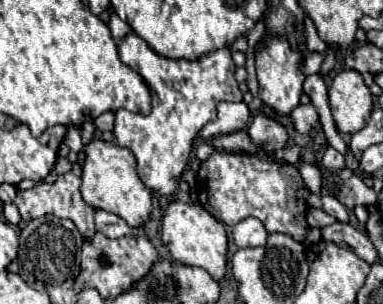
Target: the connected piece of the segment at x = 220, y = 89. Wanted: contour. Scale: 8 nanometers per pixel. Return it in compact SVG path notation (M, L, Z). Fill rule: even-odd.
M129 32L119 44L119 58L131 70L141 74L141 78L151 86L153 110L149 116L133 114L129 110L117 110L113 128L115 140L119 146L125 146L135 154L137 174L147 188L161 194L171 194L179 186L177 180L187 166L195 136L207 122L217 118L217 104L223 100L243 100L243 94L235 80L231 50L221 48L195 62L169 60L153 52L147 42L135 32Z

